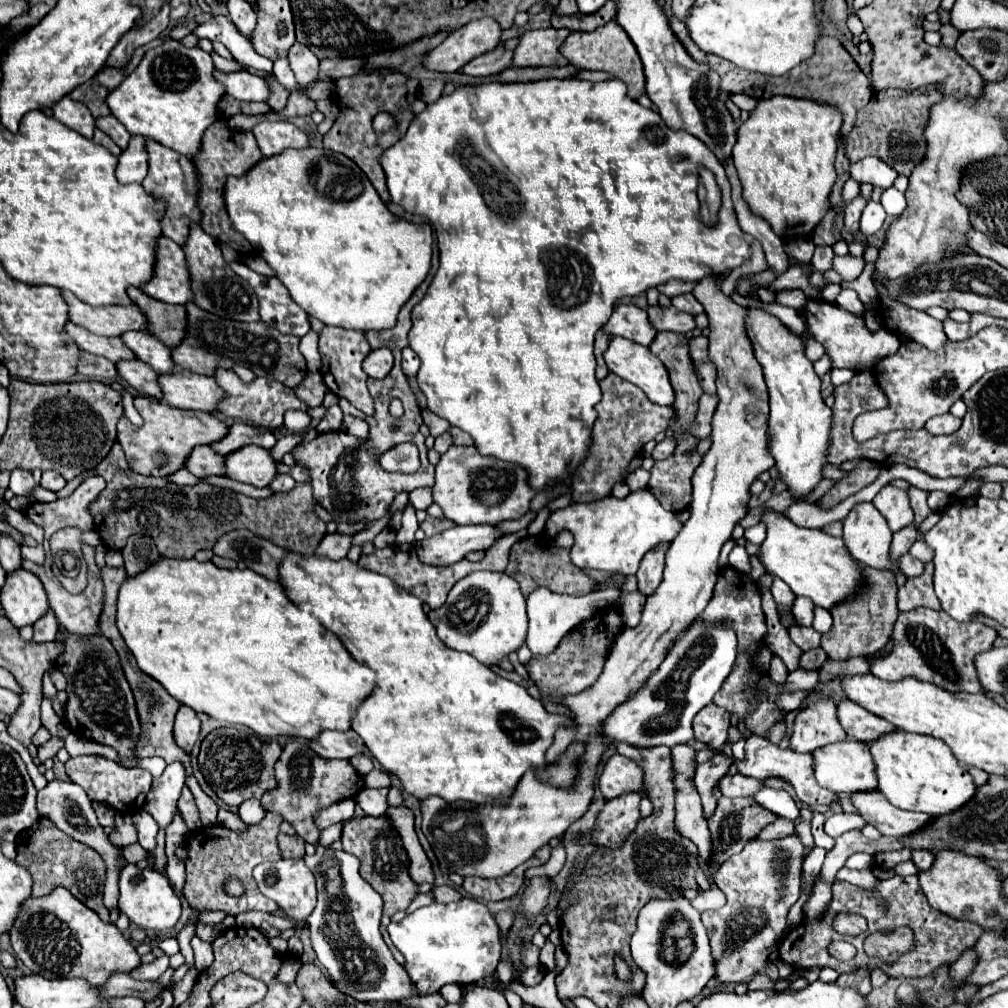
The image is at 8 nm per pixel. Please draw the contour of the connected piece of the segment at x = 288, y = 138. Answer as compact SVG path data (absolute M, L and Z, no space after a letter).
M262 121L252 129L258 147L264 157L280 155L284 149L306 149L310 147L308 135L288 121Z

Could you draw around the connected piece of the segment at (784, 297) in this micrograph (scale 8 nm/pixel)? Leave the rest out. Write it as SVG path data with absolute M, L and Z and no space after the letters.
M792 289L792 291L780 291L776 293L776 301L786 305L786 307L794 307L794 309L804 309L806 305L806 295L800 289Z

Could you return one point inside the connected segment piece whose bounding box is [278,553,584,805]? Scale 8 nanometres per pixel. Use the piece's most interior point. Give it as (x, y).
(443, 723)

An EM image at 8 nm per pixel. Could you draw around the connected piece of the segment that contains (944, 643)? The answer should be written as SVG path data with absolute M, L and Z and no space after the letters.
M916 607L898 615L892 633L892 653L888 657L872 659L870 673L882 681L900 681L904 677L914 677L926 683L934 683L950 693L980 693L982 687L976 677L974 657L992 649L996 637L998 633L984 623L960 623L944 611Z

